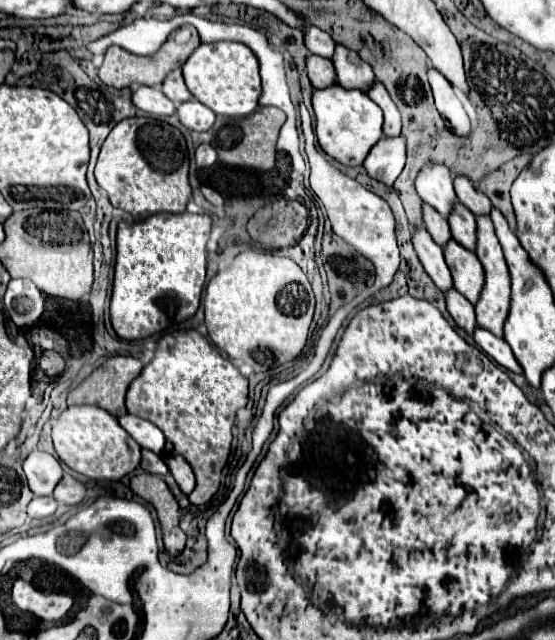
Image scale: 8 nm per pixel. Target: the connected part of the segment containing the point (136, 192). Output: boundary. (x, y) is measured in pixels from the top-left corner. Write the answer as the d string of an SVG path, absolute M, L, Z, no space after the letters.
M134 117L120 121L110 131L100 149L94 175L114 207L128 211L136 221L144 221L162 211L186 211L186 203L192 197L188 165L186 141L176 127L150 117Z

